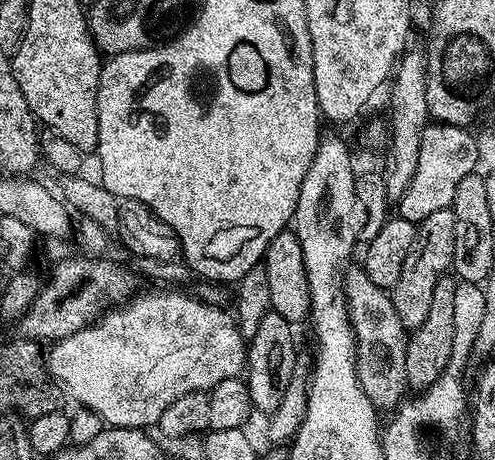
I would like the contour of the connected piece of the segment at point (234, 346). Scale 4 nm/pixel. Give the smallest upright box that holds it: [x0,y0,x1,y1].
[47,288,247,430]

